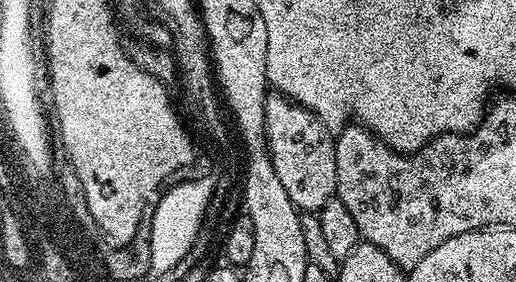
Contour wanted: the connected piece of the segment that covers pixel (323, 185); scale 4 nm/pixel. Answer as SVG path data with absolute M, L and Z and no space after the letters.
M269 94L263 106L265 115L265 147L275 174L279 174L279 183L287 190L287 198L301 212L320 213L321 207L328 200L334 199L337 191L337 171L335 170L335 140L330 129L326 128L313 112L309 112L301 104L280 94Z

